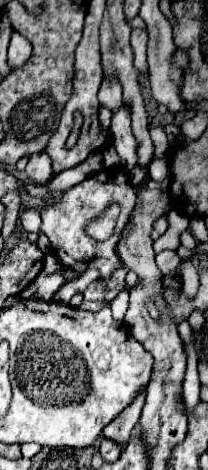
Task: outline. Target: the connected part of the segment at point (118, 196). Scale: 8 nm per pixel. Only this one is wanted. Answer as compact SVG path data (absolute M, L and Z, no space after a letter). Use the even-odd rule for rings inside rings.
M112 168L112 170L100 170L94 176L86 178L84 182L72 186L70 190L64 192L60 200L46 200L46 208L42 210L42 226L40 230L50 238L50 244L54 248L54 256L62 262L62 266L70 268L76 274L86 272L88 268L96 268L100 272L98 280L110 278L118 268L122 268L122 260L118 256L118 238L126 230L130 222L130 214L134 210L136 196L132 192L128 174L124 168ZM108 202L120 202L120 218L116 224L116 234L106 240L98 242L86 234L86 226L96 220L106 208Z

